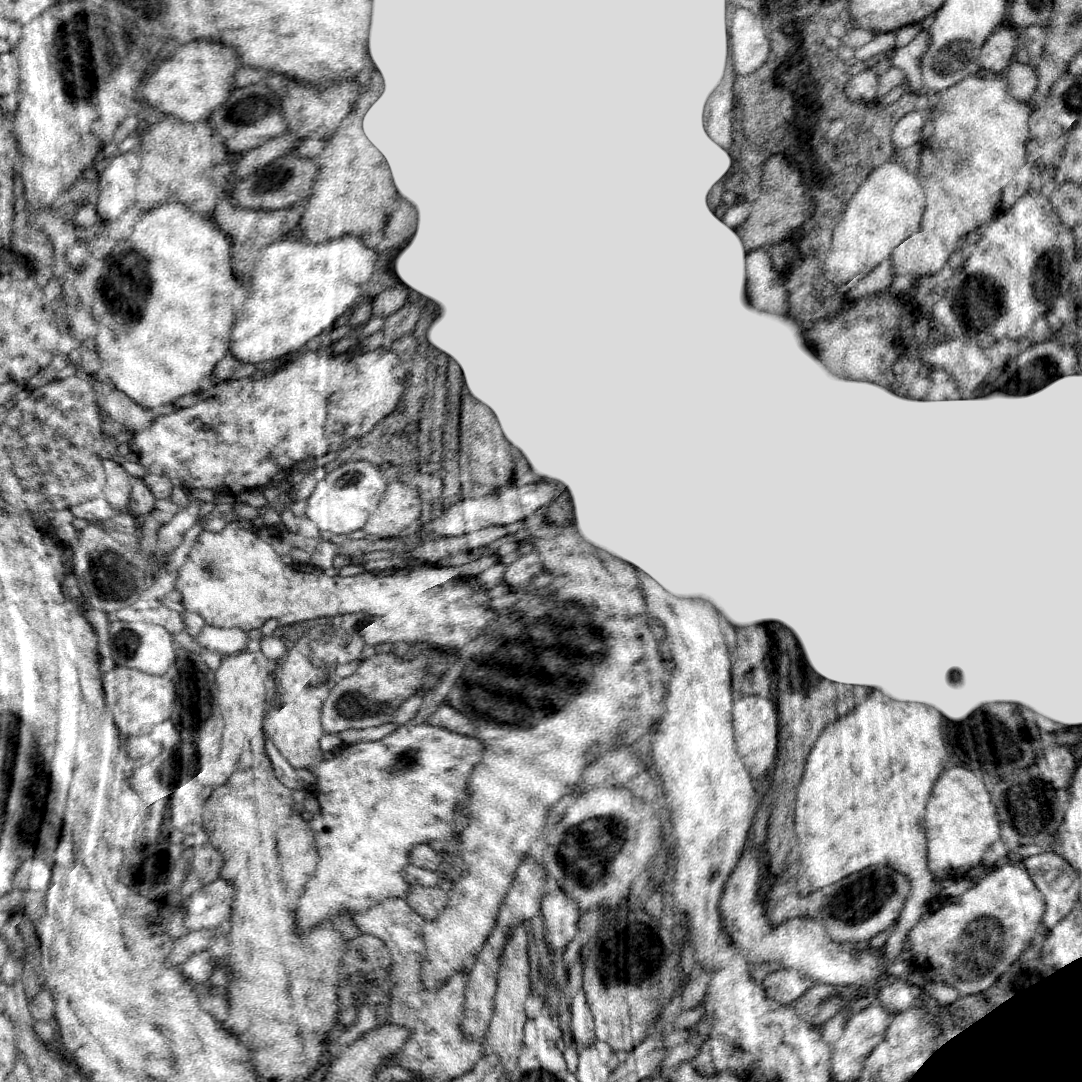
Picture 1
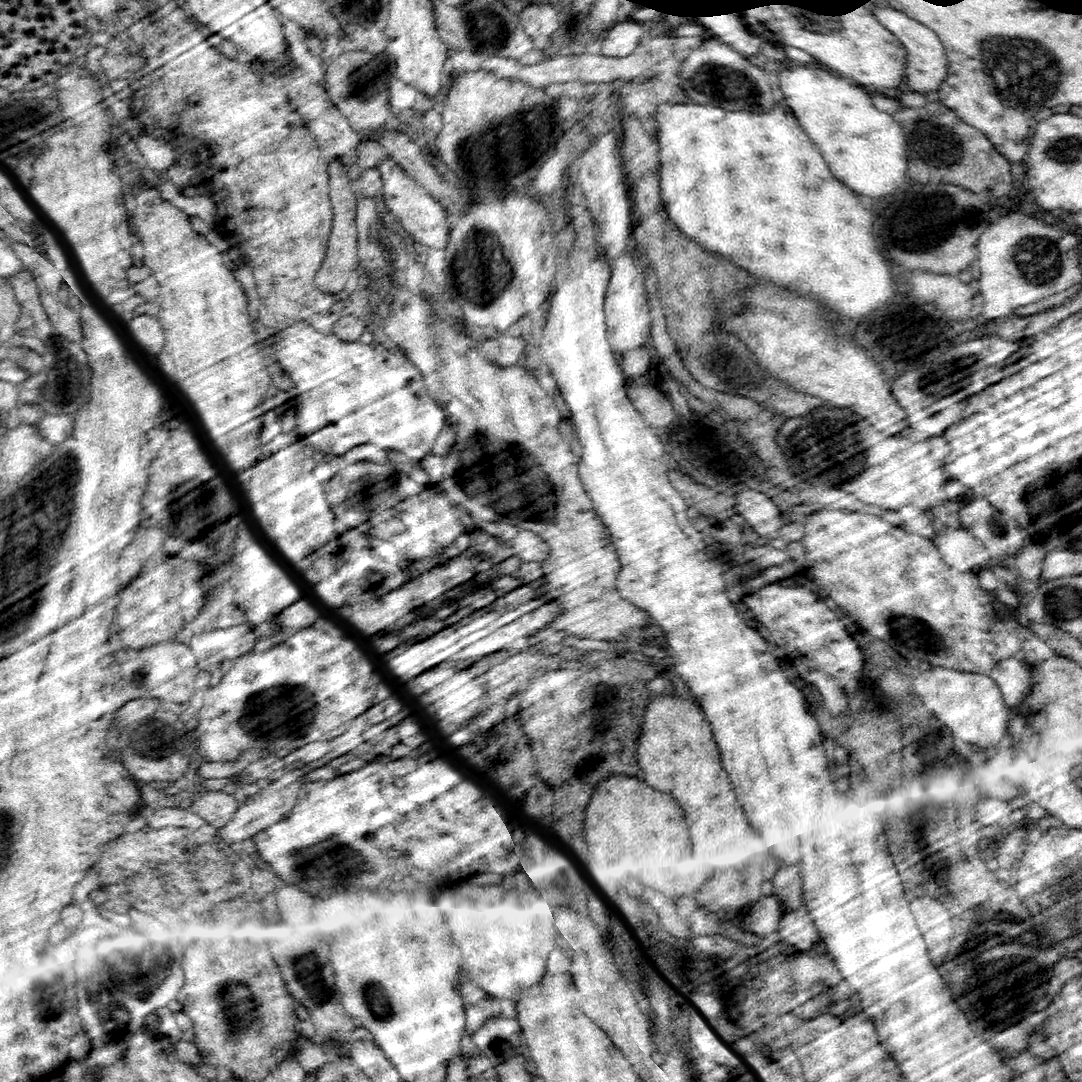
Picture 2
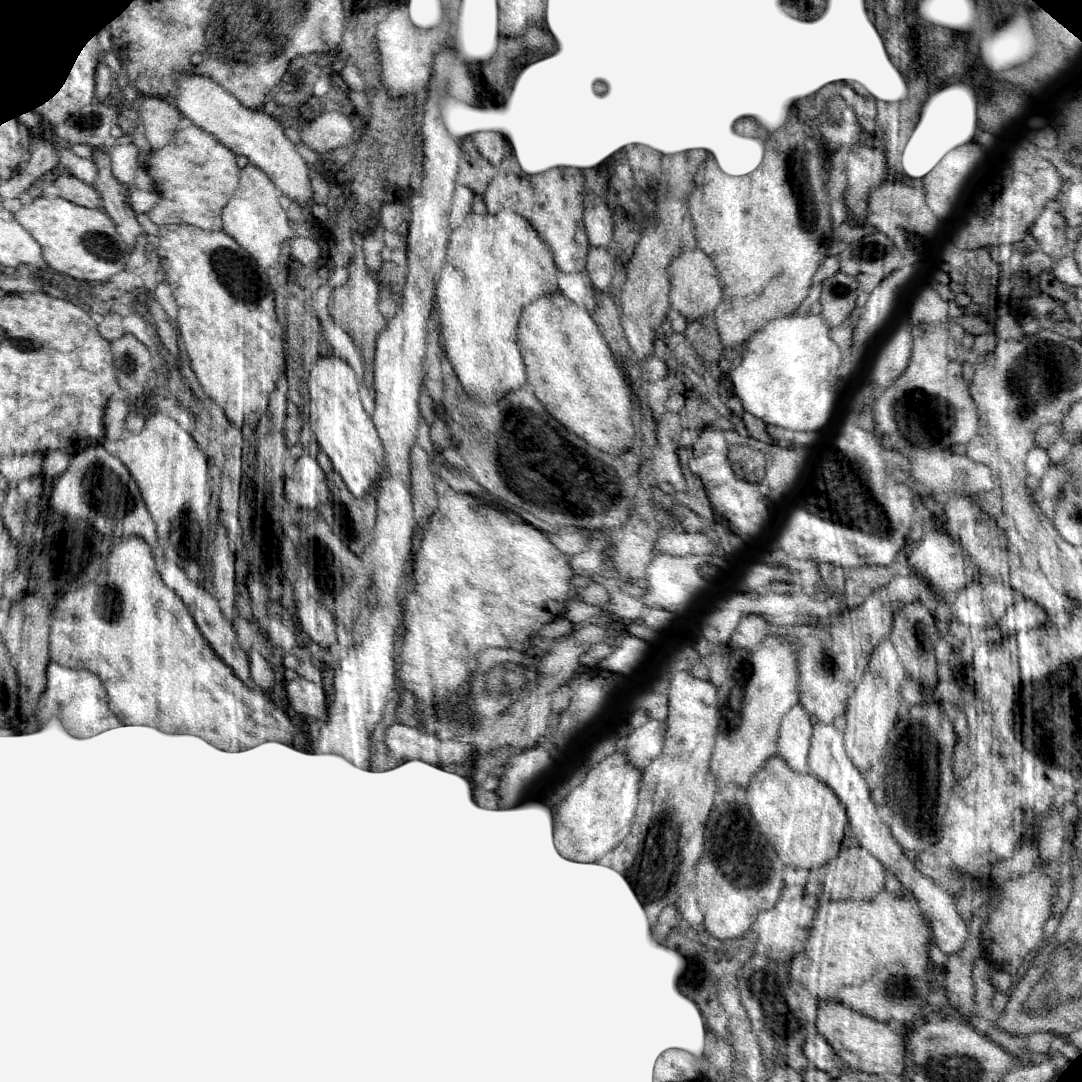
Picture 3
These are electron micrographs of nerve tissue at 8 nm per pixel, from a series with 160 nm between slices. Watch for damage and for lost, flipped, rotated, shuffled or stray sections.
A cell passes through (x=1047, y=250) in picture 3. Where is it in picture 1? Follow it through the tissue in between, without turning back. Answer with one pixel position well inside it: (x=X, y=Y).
(x=3, y=71)

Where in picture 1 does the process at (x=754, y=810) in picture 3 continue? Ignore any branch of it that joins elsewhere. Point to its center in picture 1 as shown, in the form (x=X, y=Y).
(x=139, y=701)

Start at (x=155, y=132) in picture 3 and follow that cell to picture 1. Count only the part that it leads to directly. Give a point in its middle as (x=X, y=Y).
(x=998, y=51)

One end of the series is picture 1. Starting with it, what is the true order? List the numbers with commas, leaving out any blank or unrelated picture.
1, 2, 3

